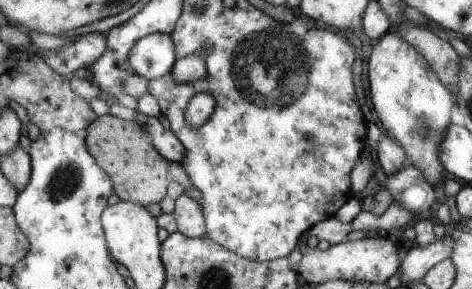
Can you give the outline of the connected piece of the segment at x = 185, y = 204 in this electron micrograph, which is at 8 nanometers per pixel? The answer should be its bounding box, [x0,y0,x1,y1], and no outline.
[174,194,208,238]

